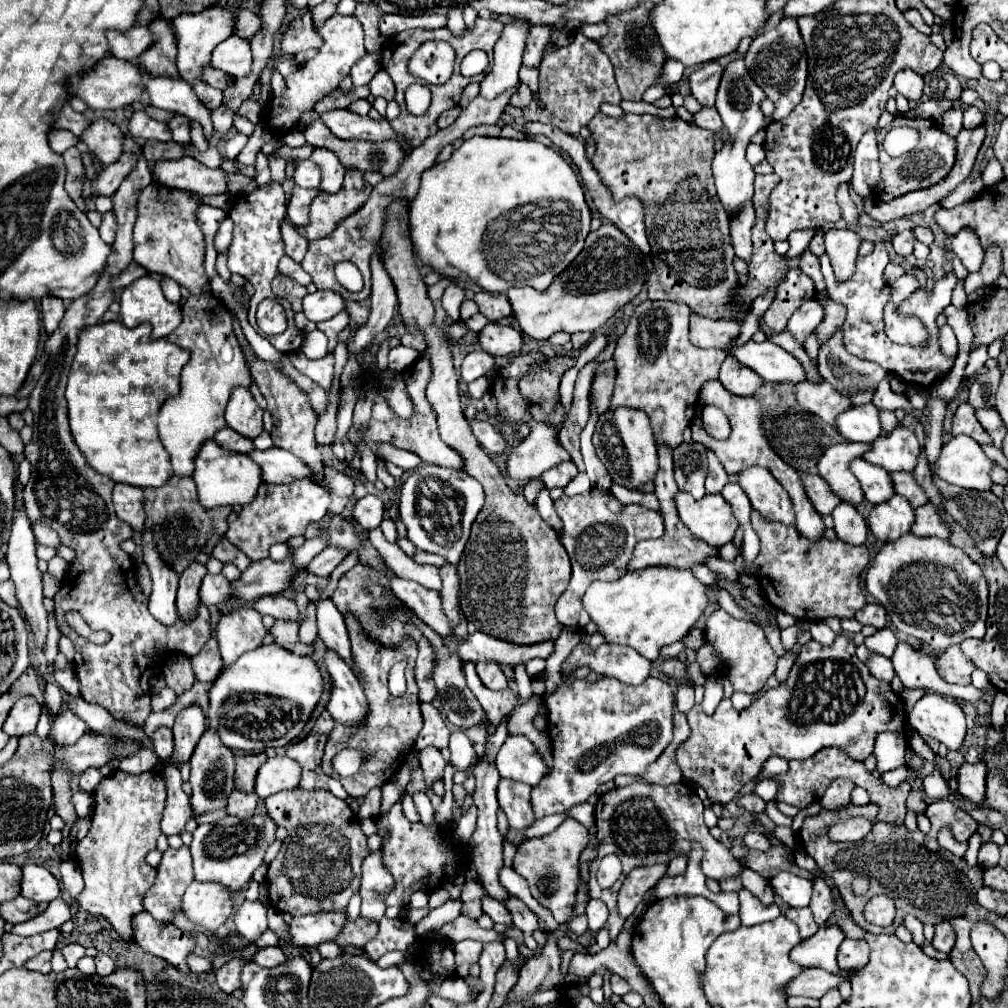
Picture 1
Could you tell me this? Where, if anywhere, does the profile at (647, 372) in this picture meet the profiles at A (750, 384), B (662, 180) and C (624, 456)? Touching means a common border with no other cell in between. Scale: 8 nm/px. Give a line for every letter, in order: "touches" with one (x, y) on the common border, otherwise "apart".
A: touches (721, 366)
B: touches (672, 301)
C: touches (647, 417)

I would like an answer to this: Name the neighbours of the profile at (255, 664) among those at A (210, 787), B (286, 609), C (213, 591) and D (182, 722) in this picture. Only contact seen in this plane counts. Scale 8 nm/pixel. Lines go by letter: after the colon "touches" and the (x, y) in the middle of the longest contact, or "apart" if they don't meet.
A: touches (219, 738)
B: apart
C: apart
D: touches (206, 722)

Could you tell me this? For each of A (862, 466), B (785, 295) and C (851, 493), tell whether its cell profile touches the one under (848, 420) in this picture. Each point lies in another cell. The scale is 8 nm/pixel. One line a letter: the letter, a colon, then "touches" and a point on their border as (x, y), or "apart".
A: apart
B: apart
C: touches (857, 441)

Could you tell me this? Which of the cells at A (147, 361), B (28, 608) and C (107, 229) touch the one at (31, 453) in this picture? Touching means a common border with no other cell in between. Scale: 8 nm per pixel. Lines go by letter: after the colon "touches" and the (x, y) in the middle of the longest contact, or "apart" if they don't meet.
A: touches (67, 410)
B: touches (26, 514)
C: touches (116, 227)

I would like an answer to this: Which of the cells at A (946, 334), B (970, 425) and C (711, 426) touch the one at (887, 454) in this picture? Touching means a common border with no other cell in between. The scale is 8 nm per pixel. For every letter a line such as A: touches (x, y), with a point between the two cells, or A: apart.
A: apart
B: apart
C: apart

